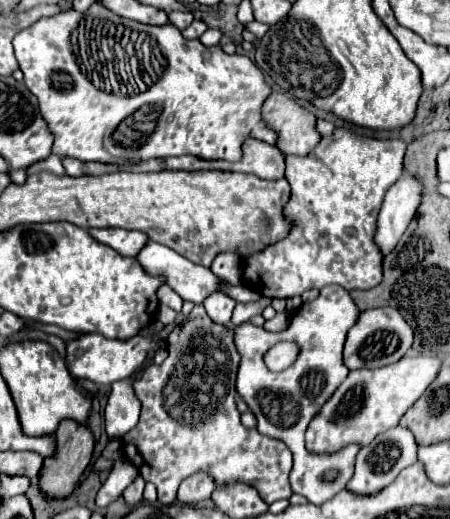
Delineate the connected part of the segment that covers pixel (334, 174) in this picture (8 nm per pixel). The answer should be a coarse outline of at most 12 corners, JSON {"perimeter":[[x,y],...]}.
{"perimeter":[[337,127],[307,155],[165,159],[291,185],[293,231],[243,261],[265,297],[381,283],[375,243],[407,143]]}

